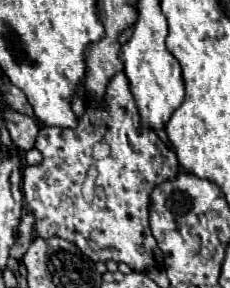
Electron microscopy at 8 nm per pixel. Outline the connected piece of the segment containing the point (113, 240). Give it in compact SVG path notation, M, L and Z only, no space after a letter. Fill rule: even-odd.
M118 72L104 96L104 104L98 104L96 100L86 100L86 114L80 118L78 126L74 130L62 130L62 128L42 128L36 136L34 148L42 154L42 164L38 166L26 166L22 174L22 194L26 208L34 214L34 228L36 234L42 238L60 236L64 240L74 242L90 260L94 262L126 262L132 270L144 272L152 266L162 266L162 252L150 232L148 224L148 206L150 206L150 192L154 186L162 184L164 180L178 174L180 164L176 160L176 154L160 142L156 132L152 130L140 130L140 116L134 102L134 96L130 92L130 84L126 80L124 72ZM94 142L108 142L110 154L102 160L92 158L92 146ZM90 166L94 166L94 188L92 192L84 192L84 180L88 178Z

